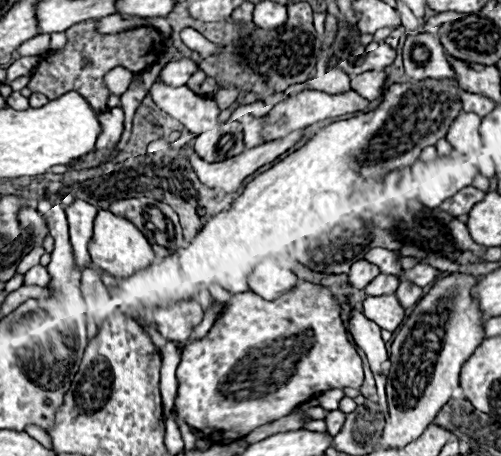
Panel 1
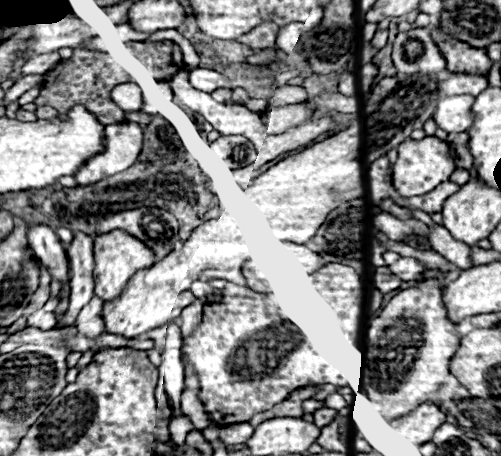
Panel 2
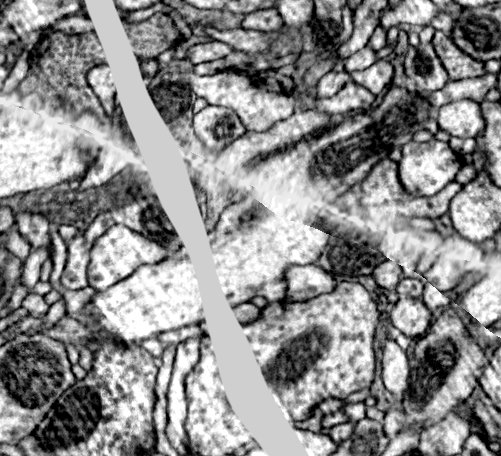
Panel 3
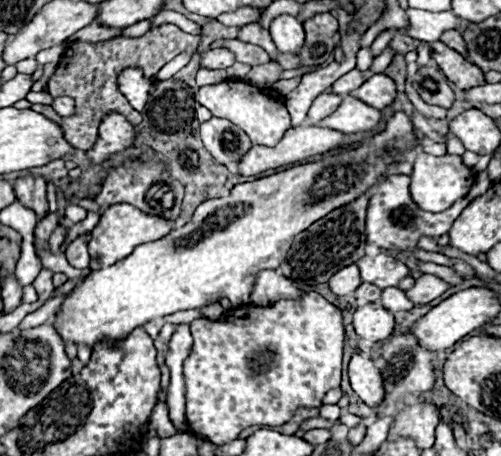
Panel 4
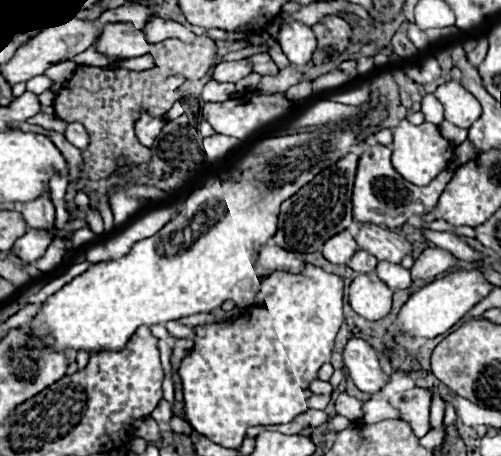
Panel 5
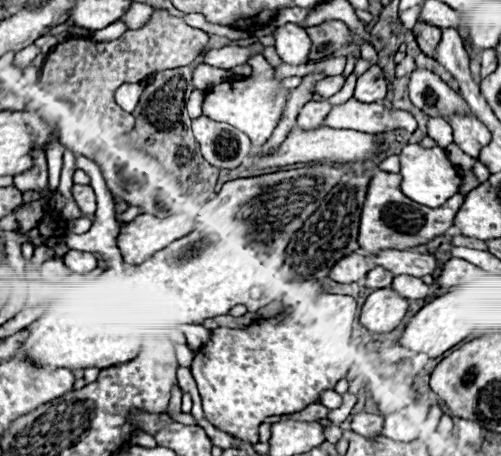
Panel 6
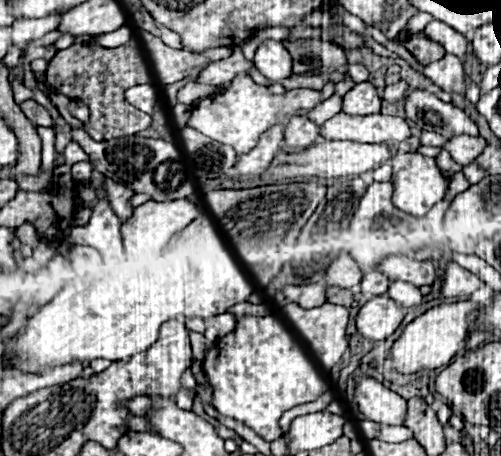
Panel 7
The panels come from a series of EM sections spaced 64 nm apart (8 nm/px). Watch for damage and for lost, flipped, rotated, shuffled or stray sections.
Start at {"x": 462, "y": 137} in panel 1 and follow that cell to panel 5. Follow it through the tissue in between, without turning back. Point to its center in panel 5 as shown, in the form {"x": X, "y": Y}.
{"x": 460, "y": 108}

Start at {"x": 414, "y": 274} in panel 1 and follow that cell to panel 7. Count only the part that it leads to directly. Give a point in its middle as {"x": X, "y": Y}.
{"x": 457, "y": 283}

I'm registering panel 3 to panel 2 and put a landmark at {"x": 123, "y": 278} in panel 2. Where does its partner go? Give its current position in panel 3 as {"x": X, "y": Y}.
{"x": 123, "y": 276}

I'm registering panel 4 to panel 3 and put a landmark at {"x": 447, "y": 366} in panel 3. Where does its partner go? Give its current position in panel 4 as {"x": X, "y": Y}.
{"x": 410, "y": 366}

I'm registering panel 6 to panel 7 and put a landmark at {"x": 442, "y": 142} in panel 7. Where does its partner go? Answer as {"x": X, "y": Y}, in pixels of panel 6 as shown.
{"x": 450, "y": 134}

